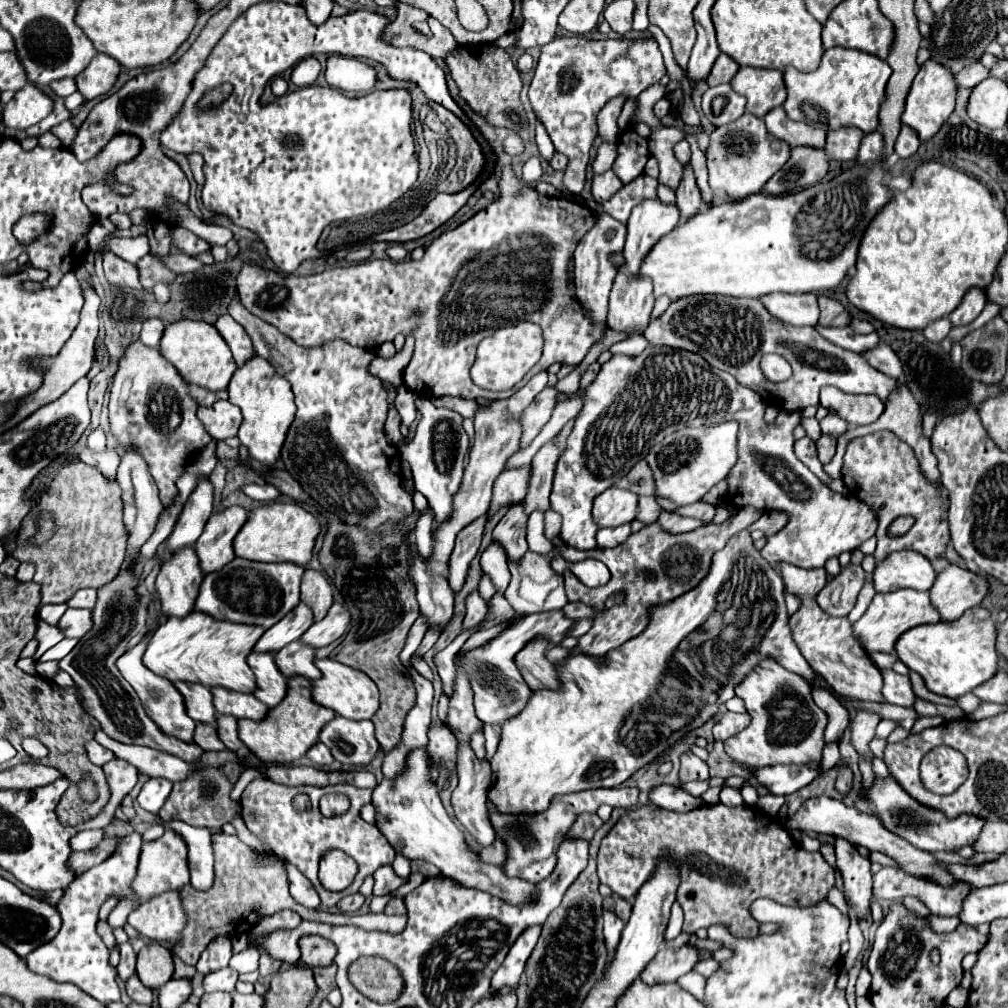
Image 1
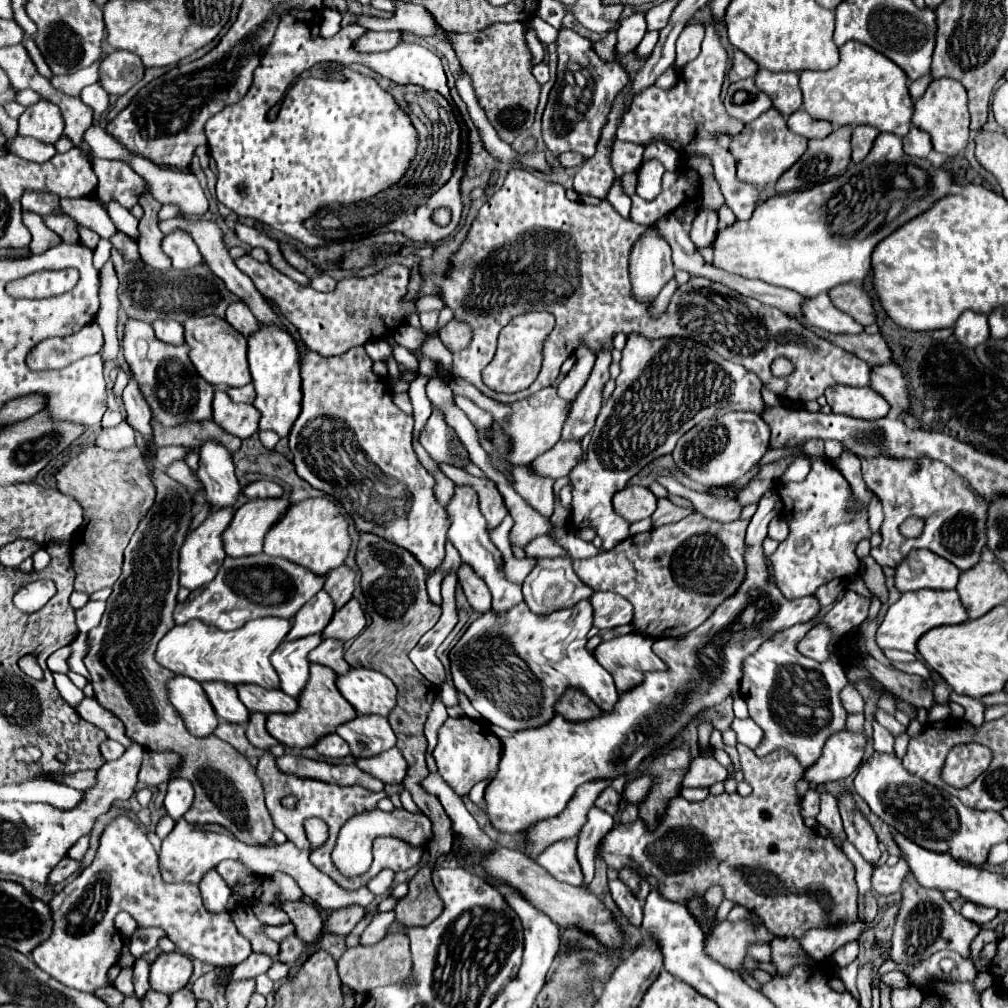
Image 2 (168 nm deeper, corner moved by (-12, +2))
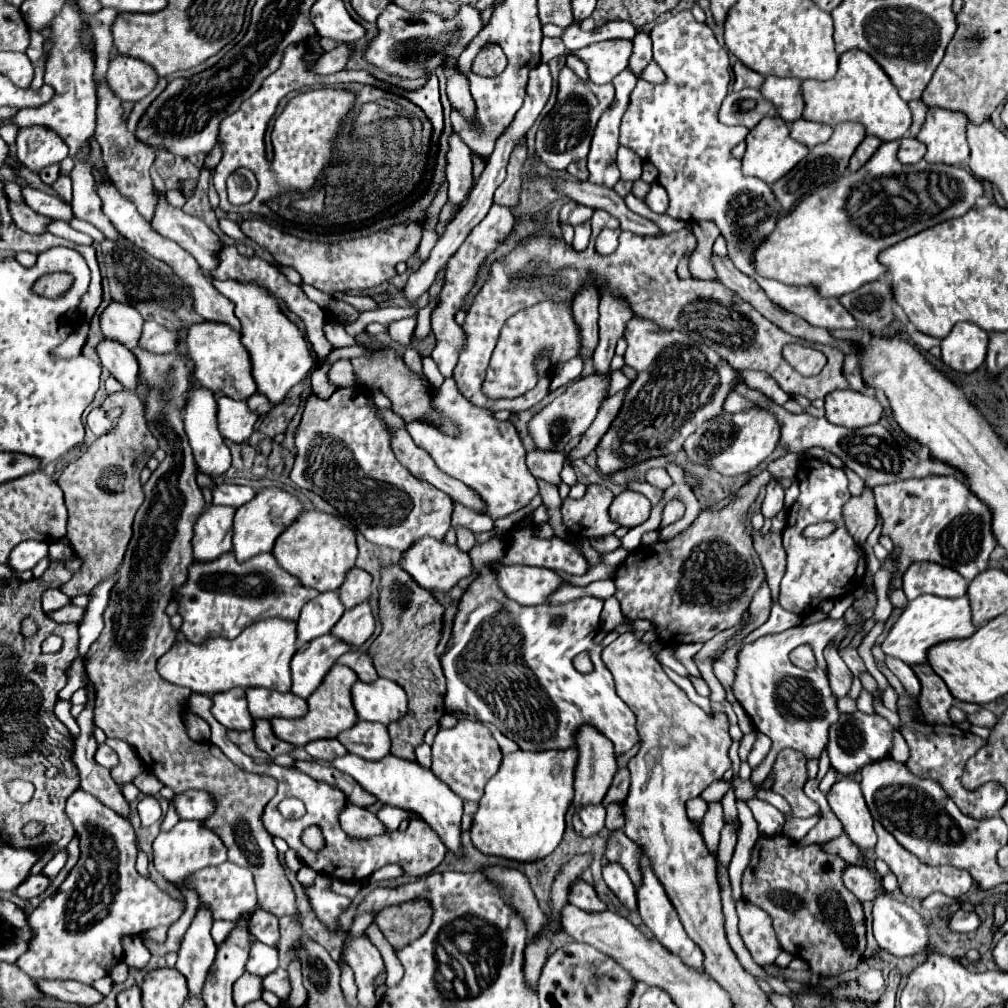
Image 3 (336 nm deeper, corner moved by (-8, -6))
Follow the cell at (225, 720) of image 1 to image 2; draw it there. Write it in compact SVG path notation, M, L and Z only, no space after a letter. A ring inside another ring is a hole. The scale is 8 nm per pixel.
M253 712L253 714L249 716L245 736L249 738L249 742L251 742L255 748L261 748L261 750L265 750L265 748L277 744L277 740L273 740L273 736L269 736L269 732L265 730L265 714L261 714L261 712Z

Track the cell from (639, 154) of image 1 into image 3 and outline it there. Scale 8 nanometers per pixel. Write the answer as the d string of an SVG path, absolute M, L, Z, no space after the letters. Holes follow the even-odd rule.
M653 182L653 186L651 186L651 192L647 194L645 202L647 202L647 206L649 206L653 212L657 212L657 214L665 214L665 212L667 212L667 206L669 206L667 192L665 192L661 186L657 186L655 182Z

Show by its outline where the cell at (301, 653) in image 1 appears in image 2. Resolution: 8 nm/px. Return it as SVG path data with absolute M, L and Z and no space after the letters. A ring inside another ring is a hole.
M323 640L317 648L309 652L309 662L317 662L323 666L329 666L337 674L345 674L349 670L349 664L343 660L343 642L339 640Z

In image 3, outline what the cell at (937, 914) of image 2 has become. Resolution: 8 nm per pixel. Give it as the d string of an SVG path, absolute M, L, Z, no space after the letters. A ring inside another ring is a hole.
M879 820L875 822L875 832L877 832L877 838L879 838L877 846L875 846L875 854L877 854L877 858L881 858L881 860L885 860L889 864L889 868L897 876L901 892L905 896L925 898L927 894L943 892L945 896L959 898L963 892L967 892L971 888L973 878L969 876L967 870L961 870L961 868L955 868L955 866L937 866L937 868L931 868L927 864L921 864L911 852L907 852L905 848L901 848L901 844L897 844L897 840L893 840L893 836L881 826Z

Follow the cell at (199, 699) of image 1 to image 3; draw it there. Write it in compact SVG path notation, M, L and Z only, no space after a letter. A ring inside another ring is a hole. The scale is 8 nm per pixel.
M233 688L233 692L221 692L221 696L213 696L211 714L223 726L231 730L251 730L253 718L247 710L245 688Z

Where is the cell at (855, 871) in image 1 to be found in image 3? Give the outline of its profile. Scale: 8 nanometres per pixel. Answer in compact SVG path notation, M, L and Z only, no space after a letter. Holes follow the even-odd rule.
M851 776L839 778L827 792L827 802L841 820L851 842L855 842L859 848L875 848L877 836L873 832L873 818L857 780Z

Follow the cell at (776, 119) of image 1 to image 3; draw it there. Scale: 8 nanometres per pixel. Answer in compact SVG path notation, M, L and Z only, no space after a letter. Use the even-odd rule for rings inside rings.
M797 120L791 124L791 136L805 144L807 148L813 148L821 142L827 142L833 134L833 126L827 126L827 124L819 124L819 122L811 122L811 120Z

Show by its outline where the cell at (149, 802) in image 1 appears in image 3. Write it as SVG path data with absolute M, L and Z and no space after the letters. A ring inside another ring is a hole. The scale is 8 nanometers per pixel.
M191 790L185 794L177 794L171 800L183 820L207 820L217 810L217 800L203 790Z

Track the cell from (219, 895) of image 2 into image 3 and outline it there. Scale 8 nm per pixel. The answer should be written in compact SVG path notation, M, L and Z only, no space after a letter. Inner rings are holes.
M205 908L197 910L197 914L181 942L179 960L177 960L175 968L187 978L189 996L201 996L205 978L215 960L217 946L209 932L211 924L213 924L213 918L209 916L209 910L205 910Z

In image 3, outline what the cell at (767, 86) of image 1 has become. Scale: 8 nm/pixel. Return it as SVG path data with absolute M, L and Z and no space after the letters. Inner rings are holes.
M767 76L761 88L761 94L771 100L785 122L799 120L803 116L803 96L801 96L801 80L799 78L777 78Z

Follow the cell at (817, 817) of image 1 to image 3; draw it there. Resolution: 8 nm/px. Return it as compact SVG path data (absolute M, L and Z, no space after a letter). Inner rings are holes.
M814 815L805 819L793 818L786 820L782 832L788 835L792 840L798 841L808 834L819 819L819 815Z

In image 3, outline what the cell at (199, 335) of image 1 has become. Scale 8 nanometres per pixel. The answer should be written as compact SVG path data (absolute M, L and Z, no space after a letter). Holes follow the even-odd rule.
M217 322L193 324L187 332L187 348L189 348L189 356L195 364L197 380L213 394L247 400L249 396L253 396L257 392L257 384L251 374L249 352L243 348L239 330L233 330L231 326L217 324Z

